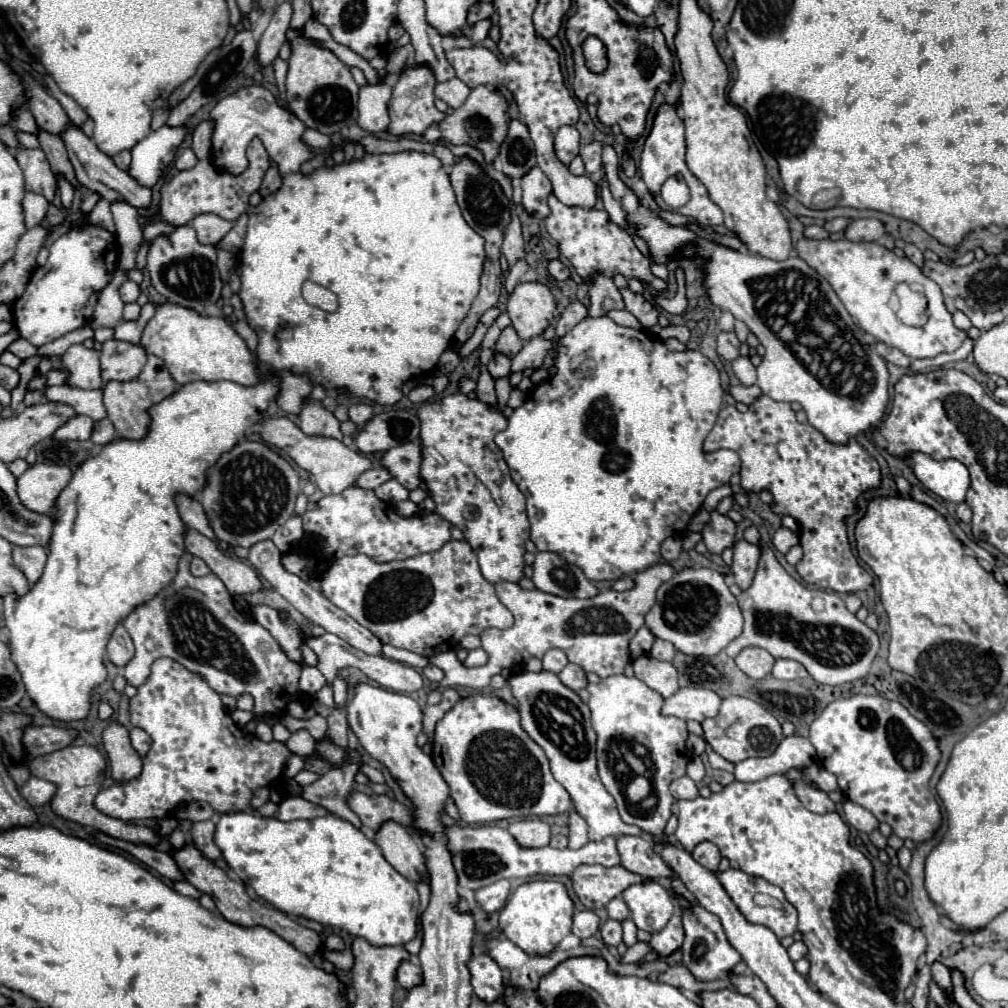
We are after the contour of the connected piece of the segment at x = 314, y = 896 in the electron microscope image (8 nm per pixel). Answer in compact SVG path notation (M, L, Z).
M224 813L216 823L214 843L230 869L250 887L258 899L284 913L312 919L328 927L364 937L372 945L404 945L416 937L418 891L382 855L380 847L342 817L328 815L310 821L278 821L252 813Z

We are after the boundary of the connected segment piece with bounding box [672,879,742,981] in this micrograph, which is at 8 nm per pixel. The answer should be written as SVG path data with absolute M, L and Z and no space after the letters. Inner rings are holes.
M672 879L672 887L674 891L682 891L682 895L686 895L686 899L690 899L690 903L694 903L694 907L690 911L682 911L682 921L684 921L684 931L686 931L686 939L682 945L682 965L694 975L694 979L698 981L714 981L714 979L722 979L728 975L728 971L742 959L740 953L728 943L724 929L720 925L720 919L712 913L708 913L704 907L698 905L698 901L690 895L690 891L686 891L686 887L682 885L680 879Z

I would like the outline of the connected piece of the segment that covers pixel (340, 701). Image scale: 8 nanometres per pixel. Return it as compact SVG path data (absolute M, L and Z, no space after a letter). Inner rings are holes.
M340 677L334 679L334 703L336 705L346 705L346 683Z

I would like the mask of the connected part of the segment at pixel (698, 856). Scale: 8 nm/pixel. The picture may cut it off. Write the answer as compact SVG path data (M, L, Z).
M706 841L706 843L700 843L694 851L692 851L692 857L704 865L706 869L710 871L716 871L718 869L718 863L720 863L720 851L718 847L714 847L714 843Z

